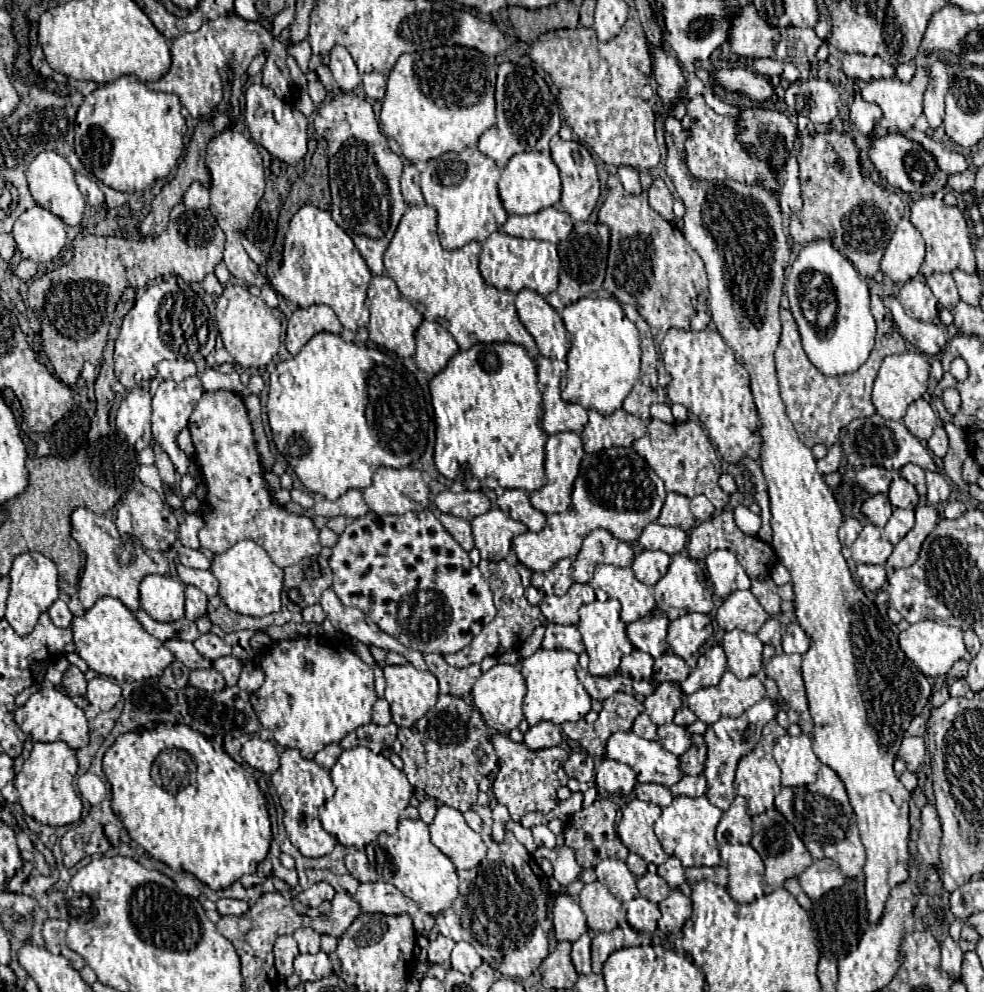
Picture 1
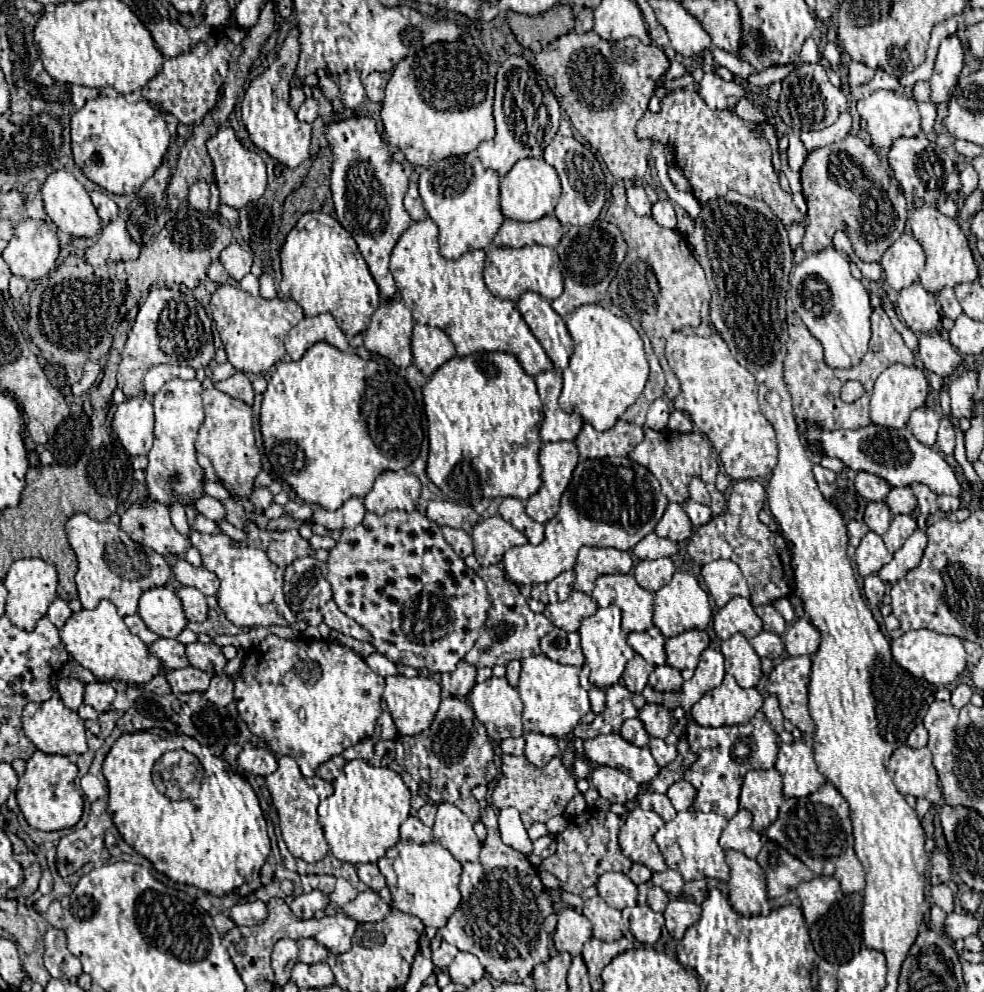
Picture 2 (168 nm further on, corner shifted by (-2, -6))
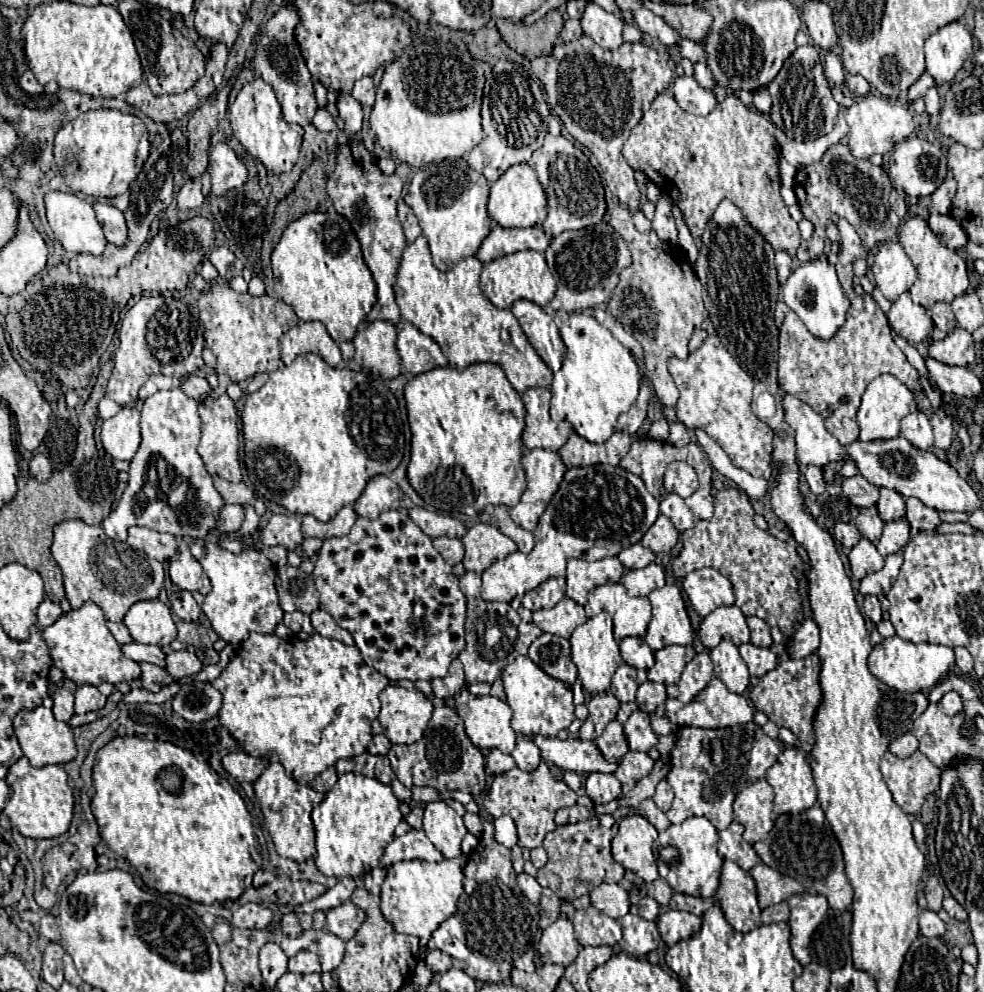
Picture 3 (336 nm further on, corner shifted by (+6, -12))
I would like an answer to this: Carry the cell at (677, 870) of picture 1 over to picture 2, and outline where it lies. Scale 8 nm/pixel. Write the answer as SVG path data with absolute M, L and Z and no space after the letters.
M666 869L664 873L654 873L652 875L652 881L654 885L662 887L668 895L674 895L674 897L680 897L682 895L682 887L684 887L684 879L678 871L674 869Z

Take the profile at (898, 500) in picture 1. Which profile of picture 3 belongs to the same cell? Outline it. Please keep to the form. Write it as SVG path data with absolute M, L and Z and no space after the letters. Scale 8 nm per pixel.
M880 489L880 499L876 501L876 509L878 509L878 515L882 521L904 519L904 515L906 515L904 497L890 489Z

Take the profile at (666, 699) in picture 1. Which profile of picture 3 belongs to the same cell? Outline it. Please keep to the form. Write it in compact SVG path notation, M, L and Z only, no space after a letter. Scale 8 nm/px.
M634 711L628 717L624 723L624 735L630 751L650 751L658 743L658 737L650 727L650 717L642 711Z

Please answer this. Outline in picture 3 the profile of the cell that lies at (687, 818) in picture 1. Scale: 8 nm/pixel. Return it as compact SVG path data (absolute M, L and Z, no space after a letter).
M688 817L680 825L670 825L666 831L660 833L656 841L658 847L656 863L662 879L666 879L676 893L704 897L704 899L714 897L718 889L720 869L724 863L716 853L716 843L718 843L718 831L704 817Z

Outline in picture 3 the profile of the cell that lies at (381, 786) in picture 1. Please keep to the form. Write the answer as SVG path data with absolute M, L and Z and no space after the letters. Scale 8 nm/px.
M344 773L336 785L326 793L324 801L311 813L316 837L316 867L328 877L352 877L368 873L384 855L386 845L394 839L394 829L402 821L398 799L390 785L372 777Z

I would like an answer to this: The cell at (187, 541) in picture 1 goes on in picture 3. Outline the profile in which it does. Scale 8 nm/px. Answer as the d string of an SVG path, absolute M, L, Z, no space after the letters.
M208 541L206 555L200 559L200 565L212 583L212 591L204 597L202 611L220 639L238 645L246 641L252 631L274 633L276 625L282 621L284 611L278 605L274 567L264 553L242 551L240 555L234 555L222 549L218 543Z

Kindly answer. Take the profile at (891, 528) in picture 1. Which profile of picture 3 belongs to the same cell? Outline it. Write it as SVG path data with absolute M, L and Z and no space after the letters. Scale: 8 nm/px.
M900 519L900 521L888 521L884 525L884 533L878 541L878 551L880 555L892 555L892 553L898 553L904 549L904 545L908 543L910 539L910 527L908 527L908 521Z

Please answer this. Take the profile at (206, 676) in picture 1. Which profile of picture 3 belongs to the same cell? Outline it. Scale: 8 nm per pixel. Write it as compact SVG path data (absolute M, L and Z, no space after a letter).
M140 663L140 685L150 691L150 693L158 693L160 687L170 685L174 679L168 677L168 673L164 673L164 669L152 665L152 663Z

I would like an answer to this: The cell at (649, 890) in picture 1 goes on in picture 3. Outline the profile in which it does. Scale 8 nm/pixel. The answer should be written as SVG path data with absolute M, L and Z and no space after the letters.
M644 897L640 903L638 903L638 915L646 921L656 921L658 915L660 915L660 905L652 899L652 897Z

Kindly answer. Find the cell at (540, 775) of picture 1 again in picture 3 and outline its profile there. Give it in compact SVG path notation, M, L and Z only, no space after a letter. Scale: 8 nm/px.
M540 761L540 765L532 773L524 773L518 767L514 767L508 773L496 775L488 789L488 795L484 797L484 807L492 817L510 815L518 829L518 845L534 849L542 845L546 833L556 829L554 825L556 811L562 807L572 807L576 799L578 795L568 785L564 785L564 781L554 779L548 771L548 765Z

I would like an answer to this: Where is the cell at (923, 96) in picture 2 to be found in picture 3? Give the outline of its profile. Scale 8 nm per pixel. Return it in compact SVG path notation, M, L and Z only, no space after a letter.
M932 87L932 89L928 89L928 93L924 95L924 101L926 101L926 111L930 113L930 115L938 115L940 113L940 95L938 95L938 89L936 87Z

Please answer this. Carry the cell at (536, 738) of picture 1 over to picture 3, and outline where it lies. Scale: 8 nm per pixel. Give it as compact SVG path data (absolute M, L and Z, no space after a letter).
M520 737L520 739L518 739L516 749L512 751L512 757L514 757L514 761L516 761L516 767L522 769L522 771L532 771L532 769L536 769L538 763L540 763L540 759L542 759L538 747L536 747L530 739L526 739L526 737Z

